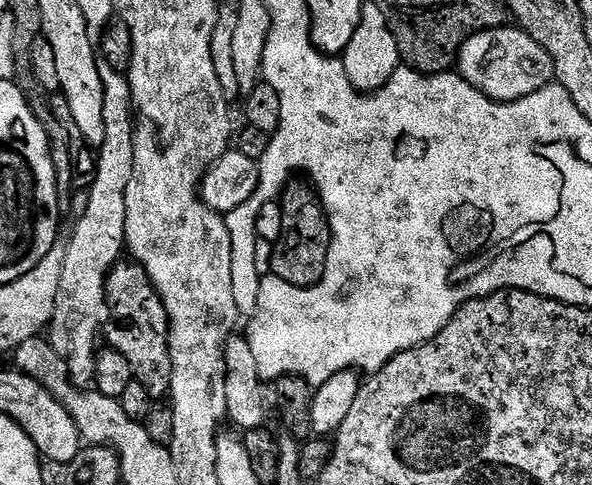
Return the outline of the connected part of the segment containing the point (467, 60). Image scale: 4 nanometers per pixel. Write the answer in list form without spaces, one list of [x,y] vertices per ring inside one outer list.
[[[502,27],[499,29],[488,29],[482,33],[471,35],[467,43],[457,53],[456,72],[461,74],[461,78],[471,87],[475,87],[483,95],[487,95],[493,101],[518,101],[527,95],[535,95],[543,87],[554,84],[555,74],[553,71],[553,60],[531,35],[527,35],[520,27]]]

